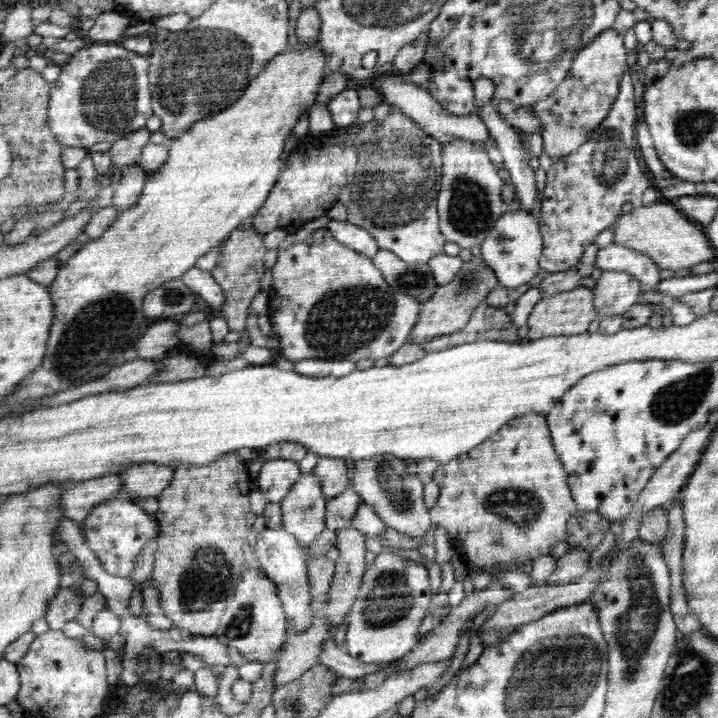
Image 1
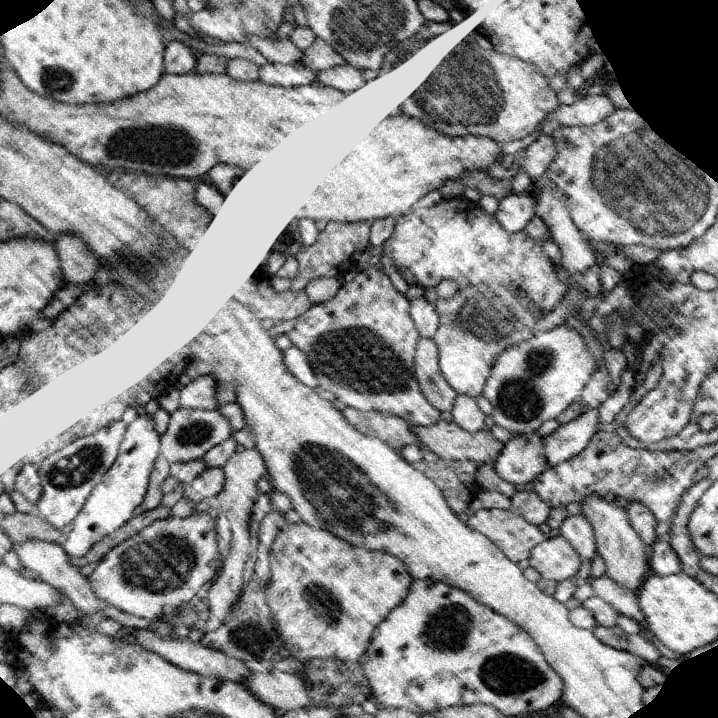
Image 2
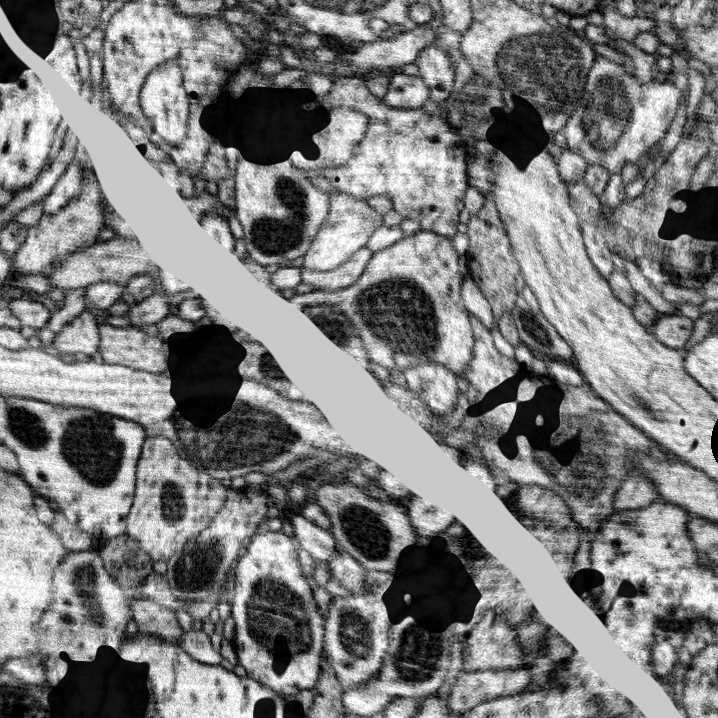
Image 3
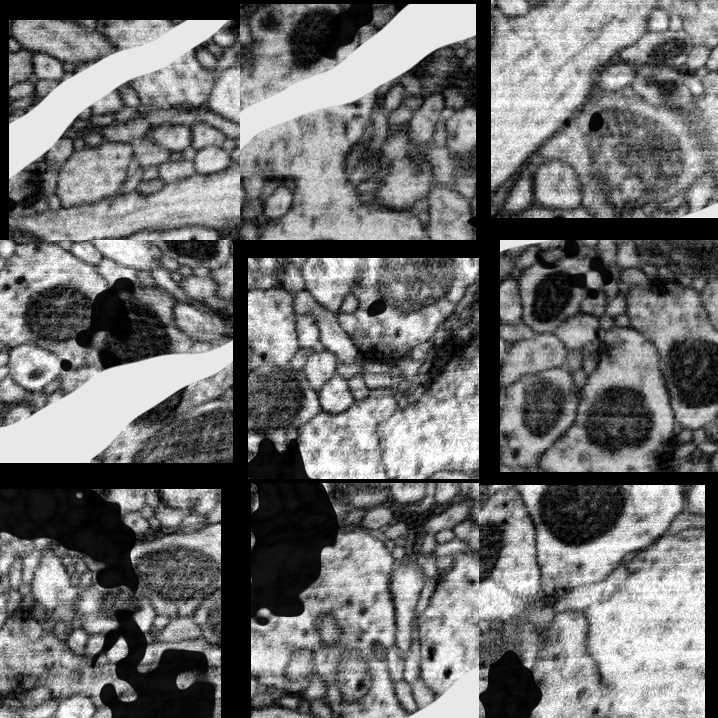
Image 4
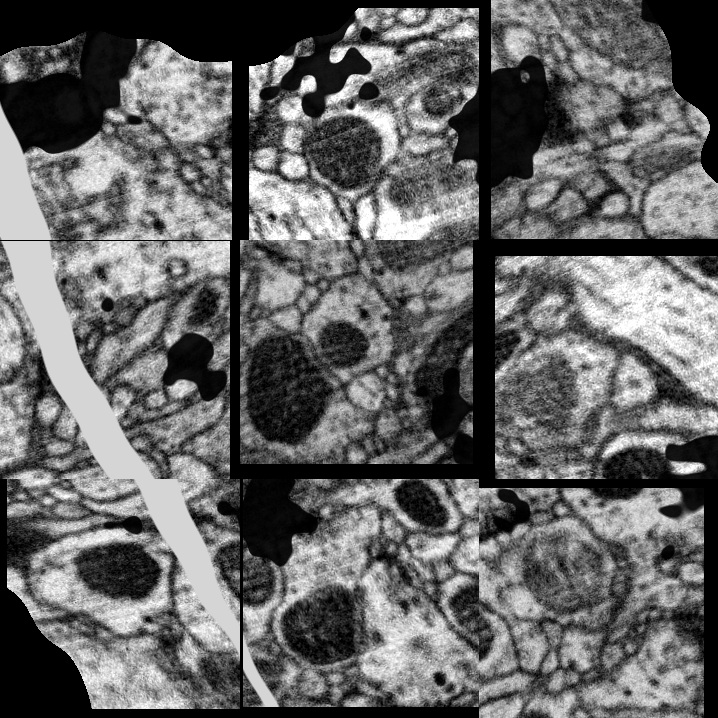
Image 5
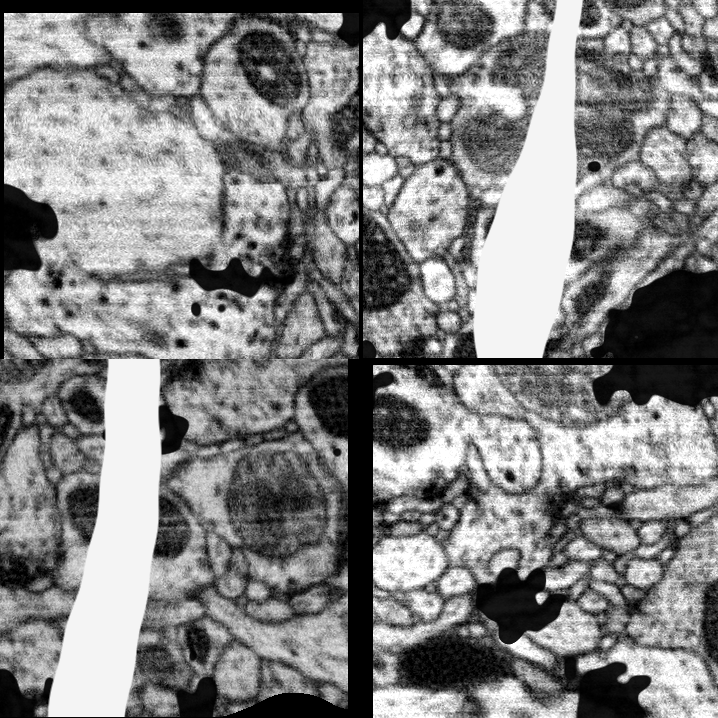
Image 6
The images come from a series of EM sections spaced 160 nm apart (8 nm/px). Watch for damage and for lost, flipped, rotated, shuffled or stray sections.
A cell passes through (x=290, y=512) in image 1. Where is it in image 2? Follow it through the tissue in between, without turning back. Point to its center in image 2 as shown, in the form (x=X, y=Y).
(x=190, y=434)

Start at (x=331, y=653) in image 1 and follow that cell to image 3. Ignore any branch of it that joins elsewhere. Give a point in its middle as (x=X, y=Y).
(x=357, y=632)

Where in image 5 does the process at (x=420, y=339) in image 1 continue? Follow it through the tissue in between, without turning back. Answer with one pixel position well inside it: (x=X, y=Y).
(x=150, y=372)

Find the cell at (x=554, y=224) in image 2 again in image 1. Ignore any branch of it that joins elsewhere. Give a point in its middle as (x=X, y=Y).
(x=414, y=101)

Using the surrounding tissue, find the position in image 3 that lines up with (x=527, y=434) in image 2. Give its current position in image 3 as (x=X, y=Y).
(x=242, y=246)

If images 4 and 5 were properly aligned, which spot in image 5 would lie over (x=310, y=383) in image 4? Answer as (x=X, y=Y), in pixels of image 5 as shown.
(x=306, y=146)

